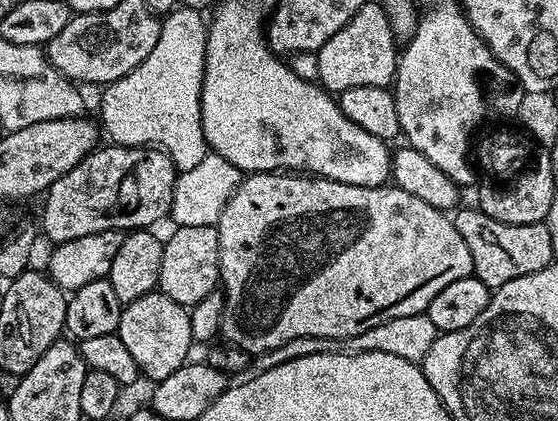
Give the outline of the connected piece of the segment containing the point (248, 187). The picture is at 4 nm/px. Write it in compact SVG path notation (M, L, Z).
M260 171L251 173L228 199L224 211L217 224L219 228L219 281L225 301L225 309L221 313L220 336L226 342L245 349L254 357L277 349L289 341L297 341L297 337L325 337L326 339L348 339L357 337L373 325L381 325L385 321L393 321L393 317L409 317L426 312L429 301L461 277L472 274L473 257L469 257L469 245L457 233L455 220L446 211L433 209L426 201L413 197L413 193L405 193L405 189L394 185L382 187L362 187L361 185L345 185L341 181L308 177L303 173L272 173Z

